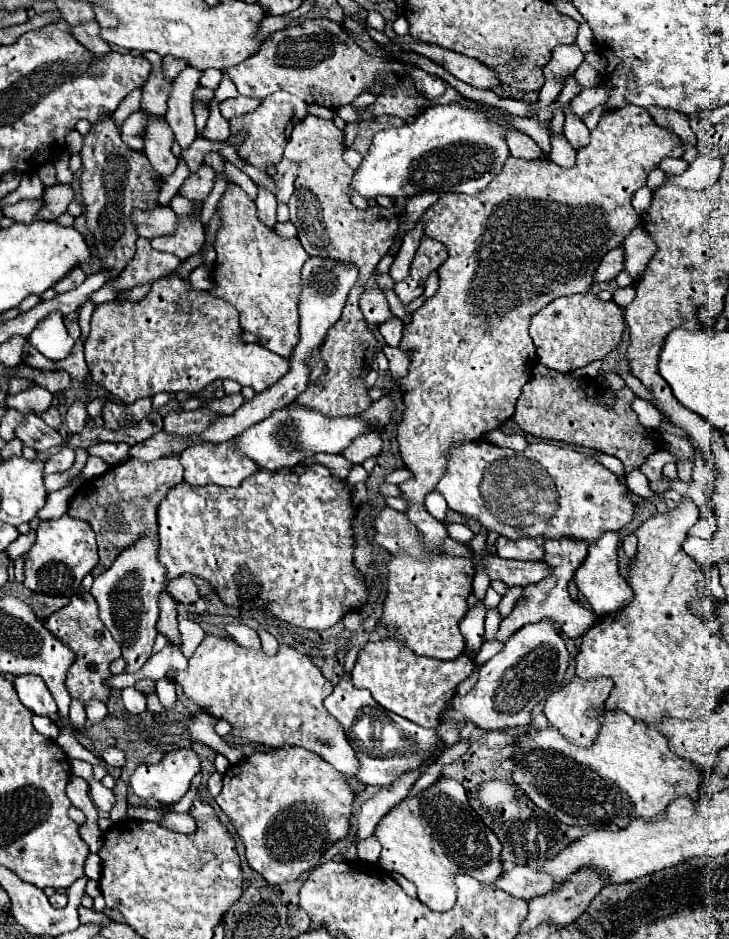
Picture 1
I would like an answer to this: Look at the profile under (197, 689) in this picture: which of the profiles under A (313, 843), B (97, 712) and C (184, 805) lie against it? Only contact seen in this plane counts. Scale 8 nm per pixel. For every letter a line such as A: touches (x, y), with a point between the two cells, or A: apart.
A: touches (313, 753)
B: apart
C: apart

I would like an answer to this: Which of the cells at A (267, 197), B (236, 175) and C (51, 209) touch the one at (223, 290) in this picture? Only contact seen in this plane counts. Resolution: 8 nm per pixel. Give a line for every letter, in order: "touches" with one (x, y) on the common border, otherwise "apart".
A: touches (259, 217)
B: touches (241, 188)
C: apart

